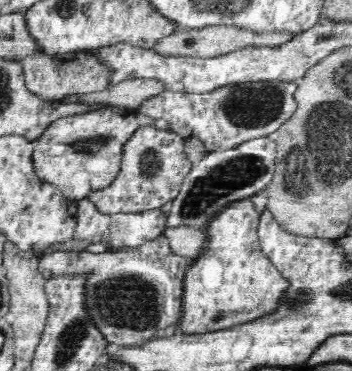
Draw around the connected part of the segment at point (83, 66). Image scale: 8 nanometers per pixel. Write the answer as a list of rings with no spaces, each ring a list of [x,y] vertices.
[[[80,49],[64,54],[48,54],[38,51],[26,55],[20,61],[29,90],[43,100],[52,102],[65,102],[67,97],[74,94],[98,92],[109,85],[106,78],[114,73],[114,67],[106,63],[106,60],[100,59],[92,49]]]

